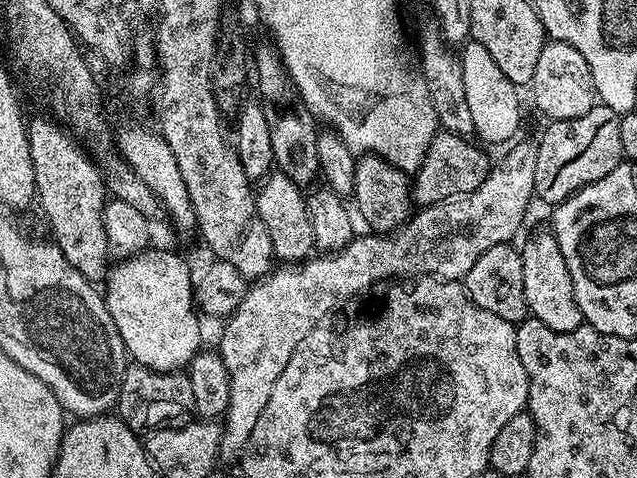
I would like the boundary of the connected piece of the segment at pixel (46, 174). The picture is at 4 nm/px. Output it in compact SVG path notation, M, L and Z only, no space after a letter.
M47 118L27 122L37 206L43 209L55 233L53 241L62 250L65 260L69 260L69 264L73 264L73 268L77 268L77 272L85 275L90 282L99 284L104 281L109 269L108 251L91 250L91 225L97 222L95 198L105 194L103 175L86 149L58 121Z

